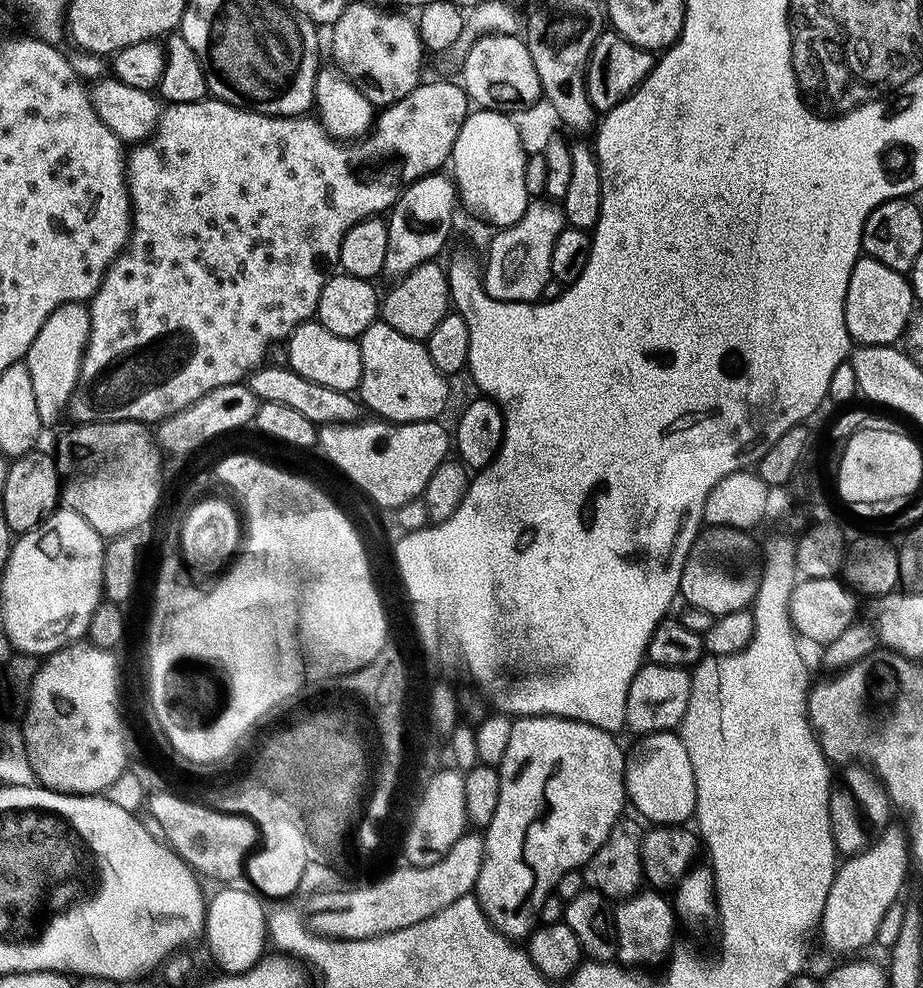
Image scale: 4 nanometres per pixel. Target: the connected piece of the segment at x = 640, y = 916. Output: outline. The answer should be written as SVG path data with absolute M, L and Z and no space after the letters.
M641 890L612 908L612 930L616 934L615 959L621 965L652 964L655 960L663 961L669 955L678 917L673 901L664 896L665 893L660 890Z

